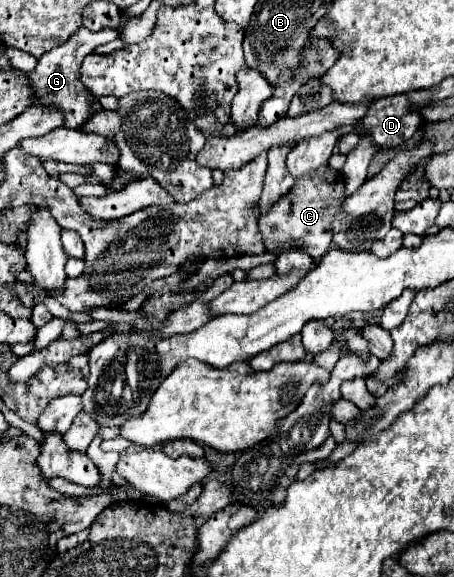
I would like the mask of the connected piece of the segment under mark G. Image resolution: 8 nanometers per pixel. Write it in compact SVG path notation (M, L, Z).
M80 27L80 31L76 31L66 43L54 47L52 51L44 53L38 59L38 65L34 71L24 73L28 79L28 85L32 87L32 101L34 105L42 105L42 107L54 107L62 113L64 117L64 127L66 129L80 129L88 117L90 117L90 105L94 101L98 101L98 97L90 91L86 91L84 83L80 81L80 63L82 59L92 53L96 47L112 41L118 37L116 29L102 29L102 31L90 31L86 27Z

